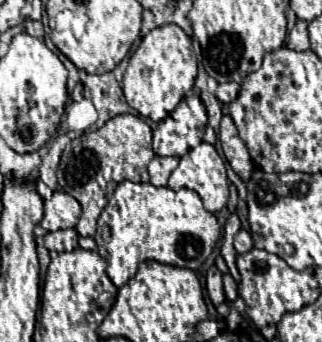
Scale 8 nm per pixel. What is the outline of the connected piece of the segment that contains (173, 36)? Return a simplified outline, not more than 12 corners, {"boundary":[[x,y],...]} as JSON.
{"boundary":[[178,25],[152,29],[121,85],[128,105],[166,119],[198,61]]}

